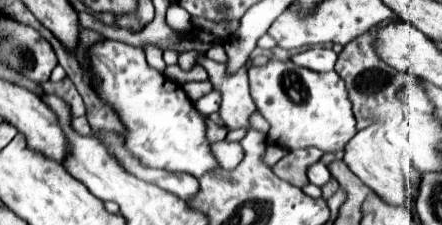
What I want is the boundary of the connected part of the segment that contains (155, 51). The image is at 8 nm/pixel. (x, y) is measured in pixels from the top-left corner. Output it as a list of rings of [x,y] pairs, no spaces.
[[[145,43],[145,45],[143,45],[143,51],[145,51],[145,55],[147,55],[149,65],[163,73],[163,69],[165,69],[165,61],[163,61],[163,49],[161,49],[161,45]]]

